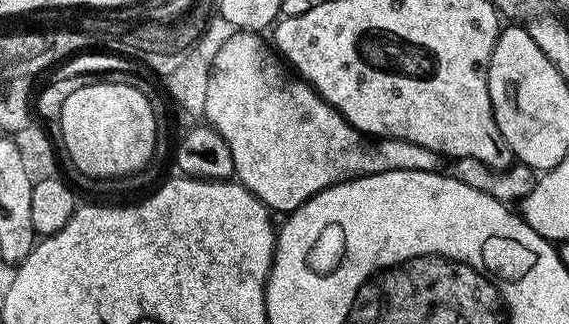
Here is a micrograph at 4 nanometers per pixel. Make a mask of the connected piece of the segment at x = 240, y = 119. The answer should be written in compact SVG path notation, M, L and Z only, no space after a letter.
M237 31L232 38L227 39L222 44L221 49L217 52L216 59L213 60L211 74L209 75L203 117L206 124L214 127L221 135L221 139L225 139L225 143L229 143L229 151L233 154L235 177L239 184L245 186L262 205L266 205L268 209L276 214L286 215L292 213L297 207L301 207L313 195L317 195L342 181L352 181L358 177L381 175L382 173L437 173L444 168L442 166L445 165L444 158L433 151L429 151L429 147L421 147L421 143L409 143L405 139L397 139L396 137L380 137L376 139L362 133L360 129L354 129L312 85L308 85L302 77L296 75L284 64L278 52L268 42L267 46L259 37L262 36L255 31Z

